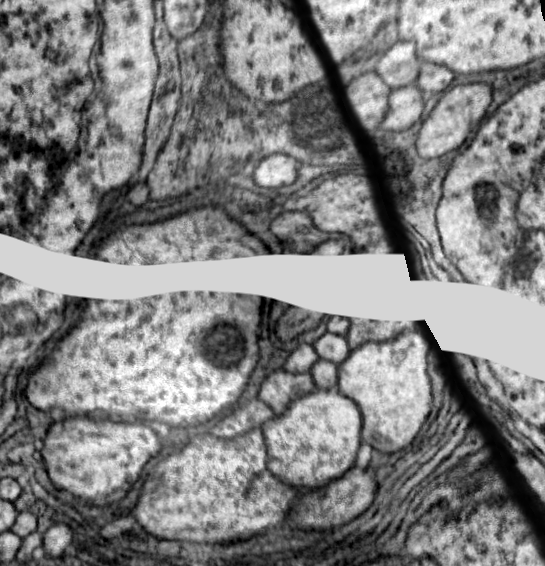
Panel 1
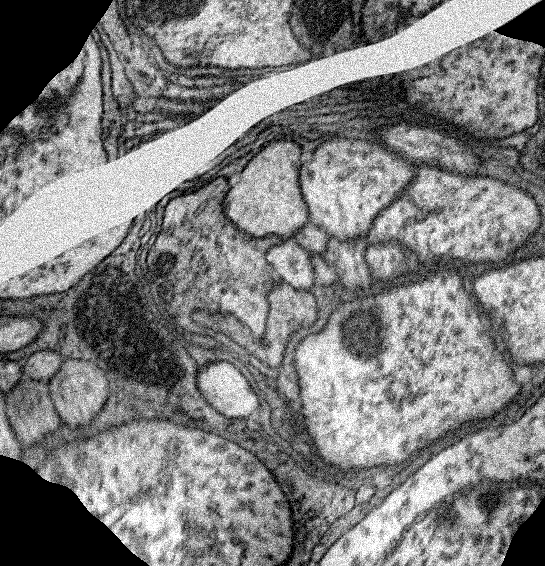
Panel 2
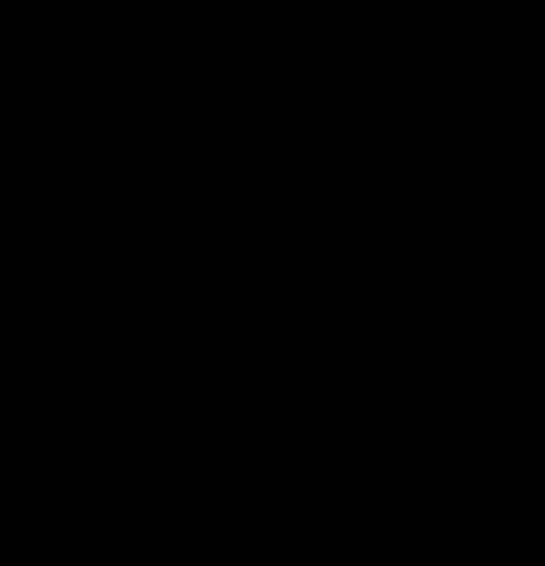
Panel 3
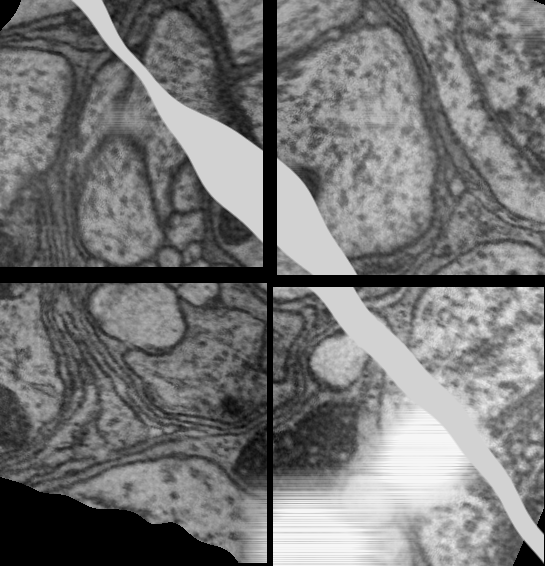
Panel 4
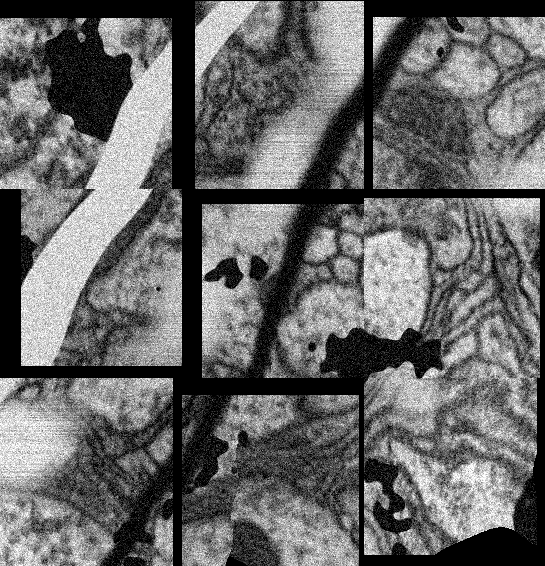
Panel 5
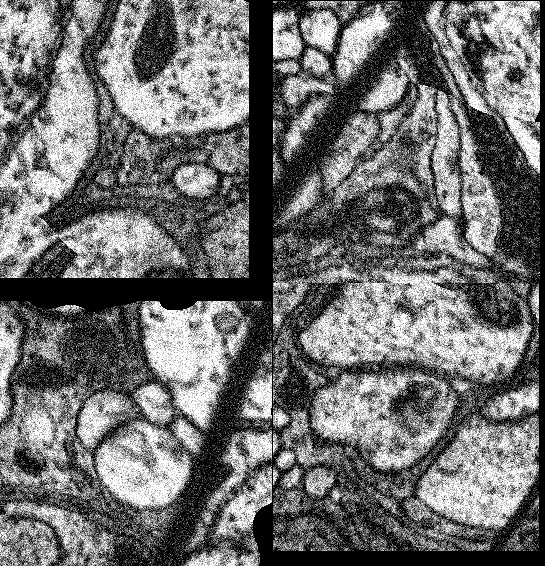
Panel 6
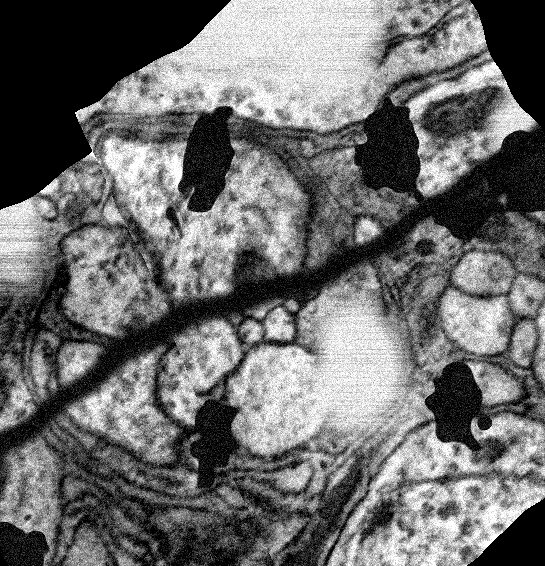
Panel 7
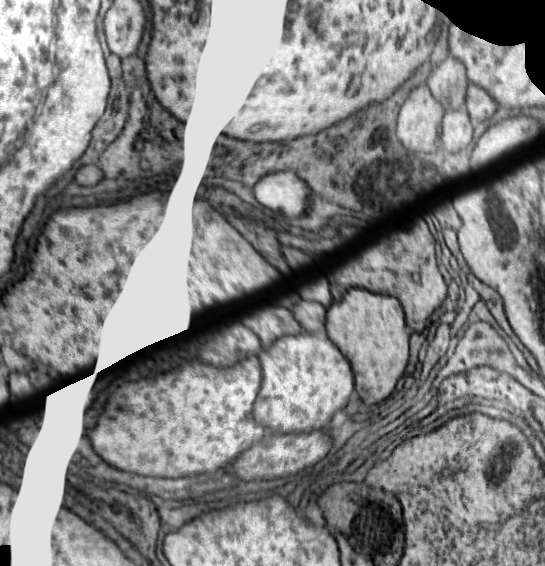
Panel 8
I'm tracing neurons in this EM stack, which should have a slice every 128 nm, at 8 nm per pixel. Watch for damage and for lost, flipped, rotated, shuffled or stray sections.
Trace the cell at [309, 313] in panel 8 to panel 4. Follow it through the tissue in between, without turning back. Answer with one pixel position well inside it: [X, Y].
[167, 259]

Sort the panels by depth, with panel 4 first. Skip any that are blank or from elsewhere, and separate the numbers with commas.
4, 2, 8, 1, 5, 7, 6

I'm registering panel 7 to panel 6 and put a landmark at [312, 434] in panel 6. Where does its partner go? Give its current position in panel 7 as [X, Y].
[52, 246]

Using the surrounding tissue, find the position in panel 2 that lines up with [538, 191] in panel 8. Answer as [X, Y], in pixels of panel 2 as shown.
[4, 177]

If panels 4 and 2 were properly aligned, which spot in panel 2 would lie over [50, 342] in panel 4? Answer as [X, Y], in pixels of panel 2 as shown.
[241, 72]

